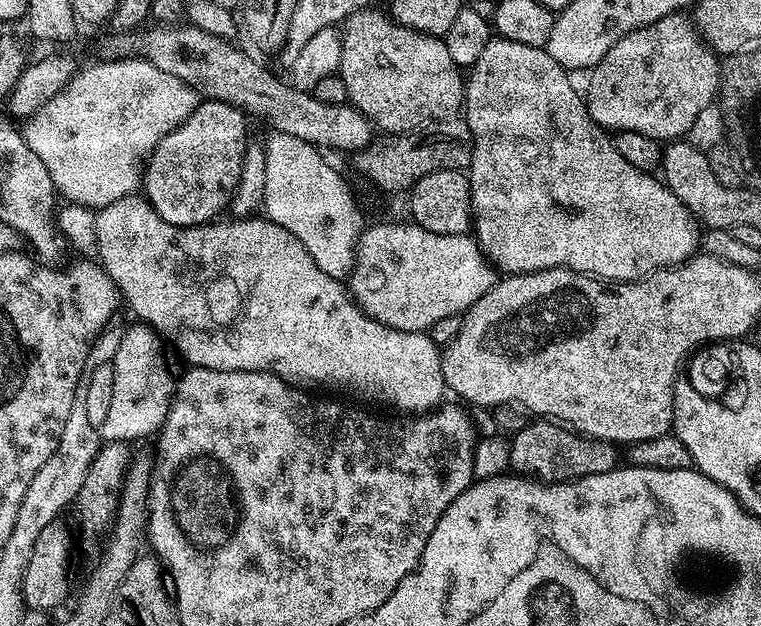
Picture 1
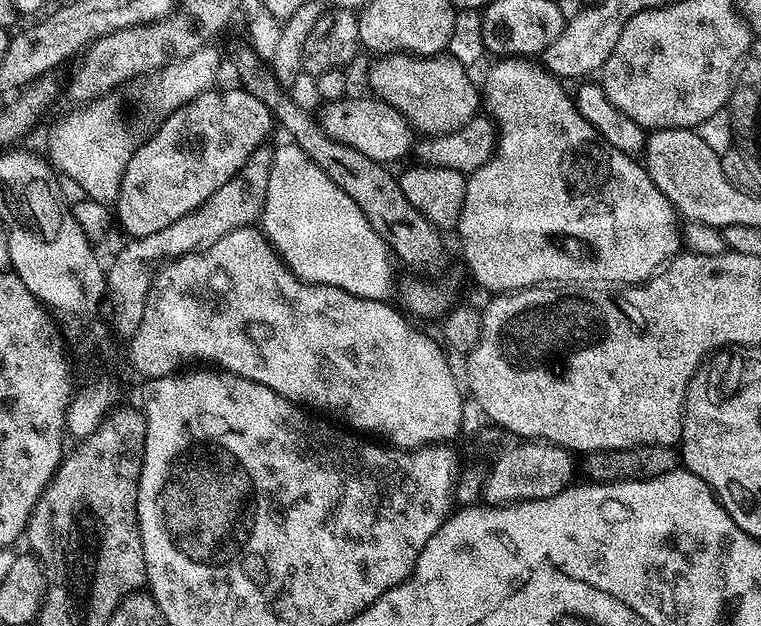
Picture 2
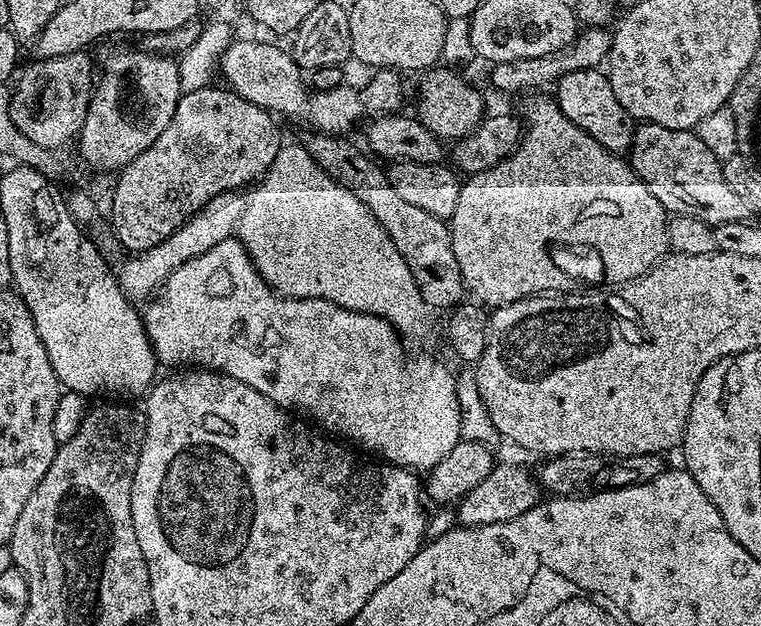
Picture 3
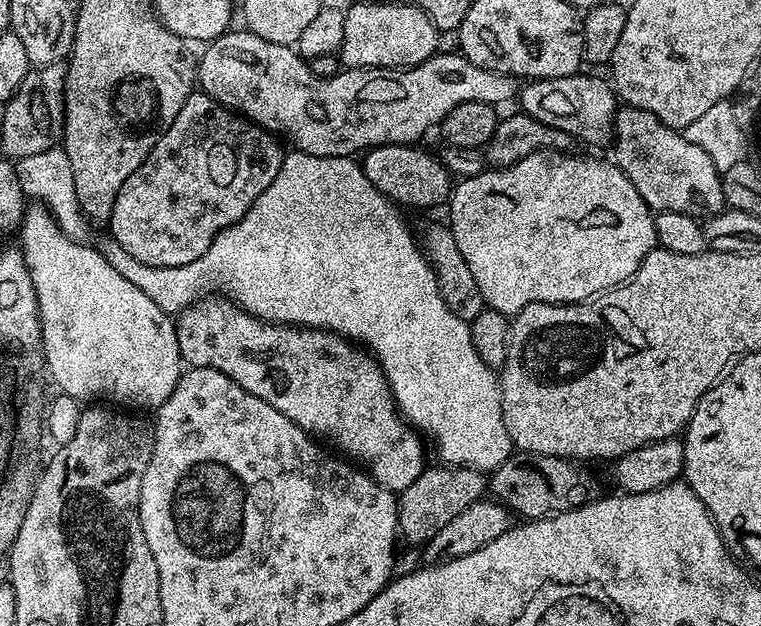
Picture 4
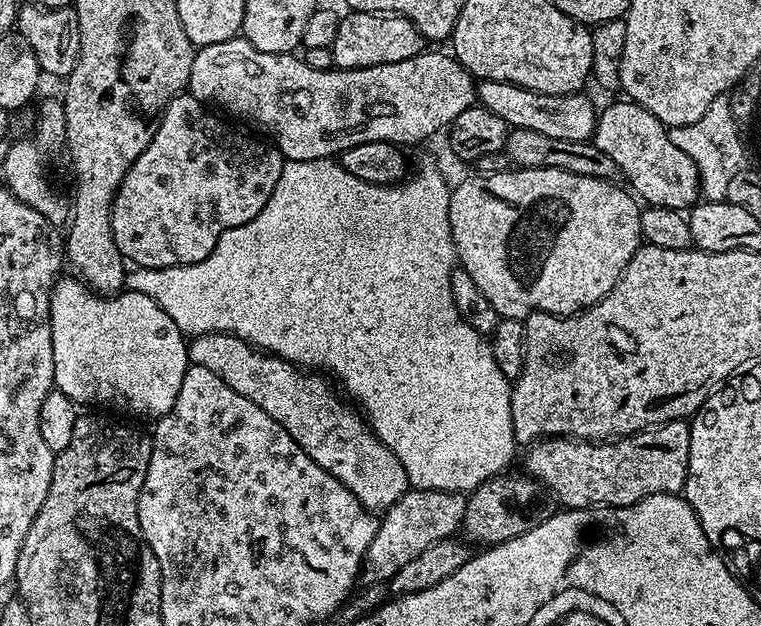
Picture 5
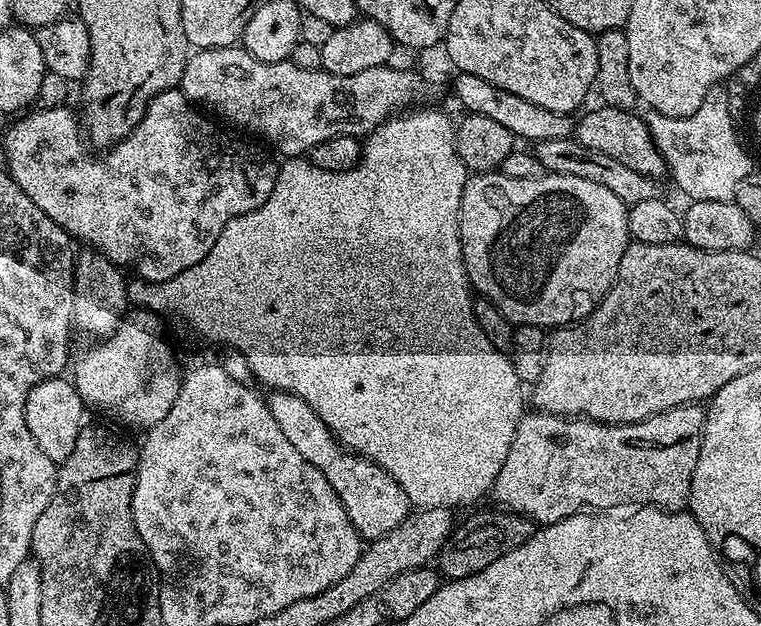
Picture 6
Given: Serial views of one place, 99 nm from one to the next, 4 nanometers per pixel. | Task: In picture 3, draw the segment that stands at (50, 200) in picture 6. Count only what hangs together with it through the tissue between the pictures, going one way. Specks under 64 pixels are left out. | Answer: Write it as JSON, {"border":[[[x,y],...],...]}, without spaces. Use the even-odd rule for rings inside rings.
{"border":[[[216,87],[184,92],[174,110],[174,118],[170,118],[170,126],[166,126],[155,142],[142,150],[134,162],[120,169],[115,177],[116,197],[112,200],[110,221],[121,249],[129,248],[128,252],[135,254],[158,246],[216,195],[235,192],[243,189],[243,184],[251,185],[263,178],[280,153],[282,139],[276,125],[277,117],[265,108],[254,106],[254,102],[246,102],[246,98],[227,87]]]}

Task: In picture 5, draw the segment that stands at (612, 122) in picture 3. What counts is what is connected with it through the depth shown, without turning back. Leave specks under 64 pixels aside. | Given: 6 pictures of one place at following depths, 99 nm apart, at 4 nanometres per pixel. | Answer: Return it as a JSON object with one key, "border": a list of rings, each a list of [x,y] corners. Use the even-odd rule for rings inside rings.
{"border":[[[493,80],[479,81],[476,99],[479,107],[498,114],[509,129],[538,130],[538,134],[547,134],[549,138],[566,138],[570,142],[591,141],[596,130],[598,108],[584,97],[583,91],[562,94],[561,96],[542,96],[534,90],[522,86],[503,84]]]}

